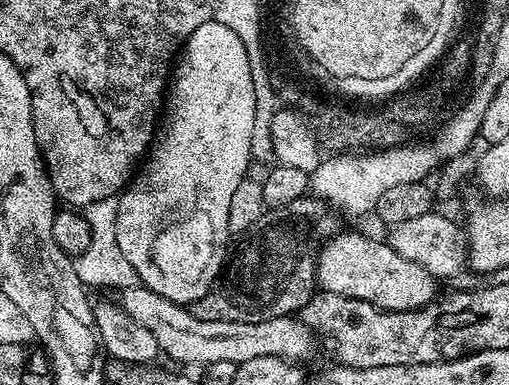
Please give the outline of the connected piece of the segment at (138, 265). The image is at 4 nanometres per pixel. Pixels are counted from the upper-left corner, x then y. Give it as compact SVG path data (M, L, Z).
M210 21L199 25L195 33L185 42L179 58L171 72L171 82L167 87L167 98L163 103L163 118L155 132L155 138L147 152L147 158L140 164L139 170L134 174L131 182L119 196L119 209L115 229L119 237L119 253L127 257L130 267L135 269L140 279L140 284L155 293L159 297L167 297L167 301L175 301L182 305L198 303L206 293L213 287L214 283L221 278L221 272L227 263L225 257L225 246L231 241L227 213L231 213L231 193L250 174L249 163L253 159L251 149L251 133L257 124L257 94L253 84L255 69L249 60L247 49L243 41L239 39L239 33L227 29L227 25L216 21Z

